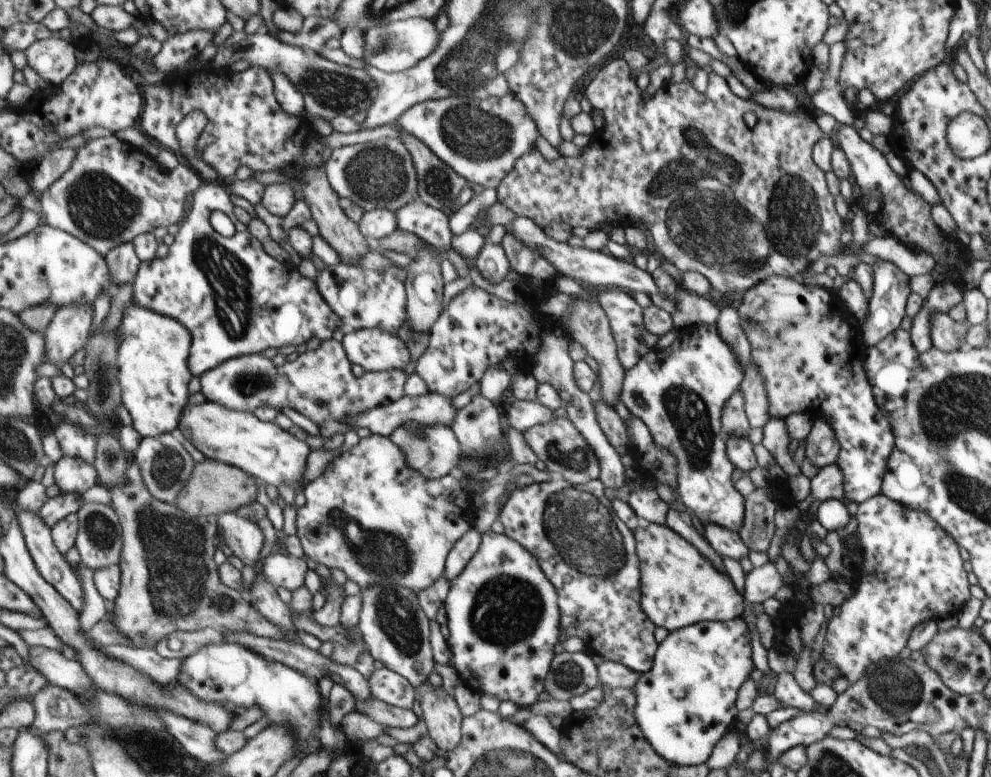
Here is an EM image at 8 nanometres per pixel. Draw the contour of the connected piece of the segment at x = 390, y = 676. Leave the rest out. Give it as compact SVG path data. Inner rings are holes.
M388 668L374 670L368 679L372 698L376 698L390 707L412 709L414 688L411 683Z

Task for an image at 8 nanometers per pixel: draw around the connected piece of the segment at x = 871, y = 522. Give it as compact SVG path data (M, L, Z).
M878 494L876 497L870 498L863 504L858 506L858 513L856 514L856 520L858 521L858 526L856 526L856 532L853 534L855 537L855 546L859 549L861 553L861 562L857 566L861 570L866 572L865 577L861 580L858 586L855 586L855 592L846 598L842 602L841 606L833 608L834 616L832 620L828 623L828 632L826 632L826 638L824 638L824 653L823 658L832 666L836 666L844 674L844 677L848 680L850 684L859 681L863 674L870 668L870 666L879 663L883 659L892 659L899 656L901 650L907 646L908 638L910 638L910 632L916 624L920 624L922 620L938 620L947 617L957 617L960 608L964 606L964 602L968 602L970 599L970 584L968 584L968 574L964 570L965 562L960 558L958 554L958 543L952 539L950 534L947 534L934 519L929 518L928 514L925 512L912 511L902 507L898 502L893 502L888 499L886 495Z

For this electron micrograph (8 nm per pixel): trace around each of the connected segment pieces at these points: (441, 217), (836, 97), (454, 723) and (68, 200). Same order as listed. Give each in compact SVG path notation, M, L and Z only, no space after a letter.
M411 202L395 212L397 229L413 233L428 245L432 245L436 250L451 248L451 241L454 235L450 231L448 219L449 217L445 216L442 211L422 204L422 202L420 204Z
M838 87L832 89L819 89L812 97L809 98L810 103L815 109L833 116L837 124L849 125L858 116L855 108L849 108L843 96L844 91L840 91Z
M428 680L425 684L418 687L420 690L420 706L424 718L422 719L427 729L427 735L434 741L434 744L442 751L453 750L458 746L462 739L462 720L464 716L461 714L456 700L450 694L447 694L442 686L436 689L430 688Z
M118 136L89 140L78 149L71 168L60 177L41 198L45 220L55 228L67 231L94 246L102 255L108 256L112 250L134 242L145 233L154 233L156 228L169 227L184 221L184 206L188 196L208 184L204 178L188 164L179 165L169 171L144 154L139 147L123 142Z

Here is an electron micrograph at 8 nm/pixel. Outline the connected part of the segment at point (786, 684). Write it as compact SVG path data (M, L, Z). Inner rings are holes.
M782 672L775 675L772 694L783 707L794 707L801 713L812 713L817 710L818 702L814 701L794 679L793 674Z

